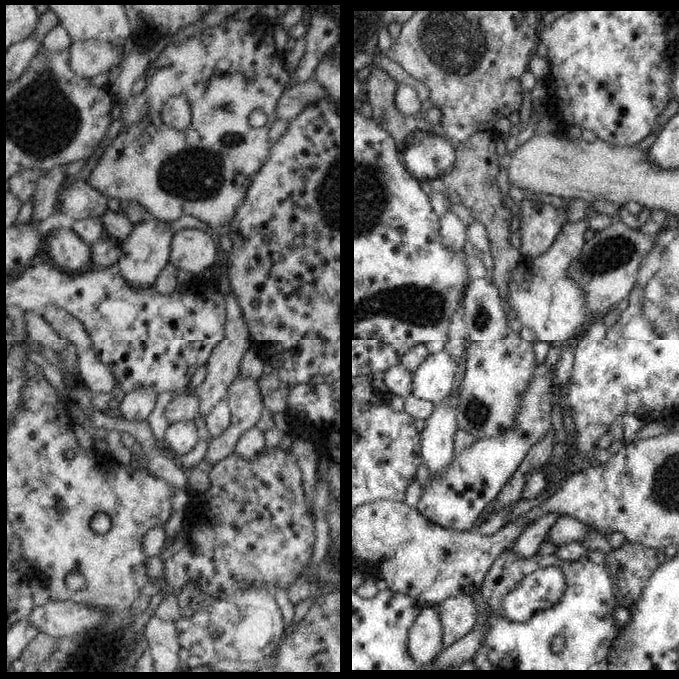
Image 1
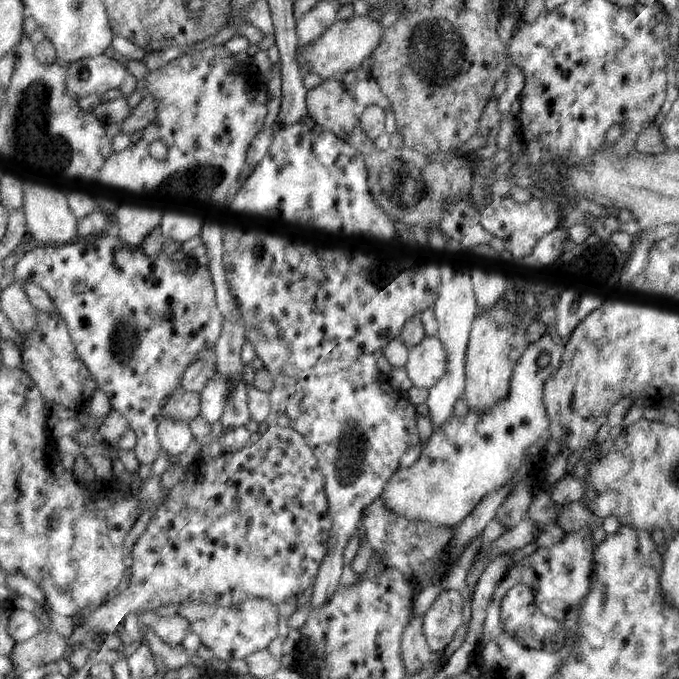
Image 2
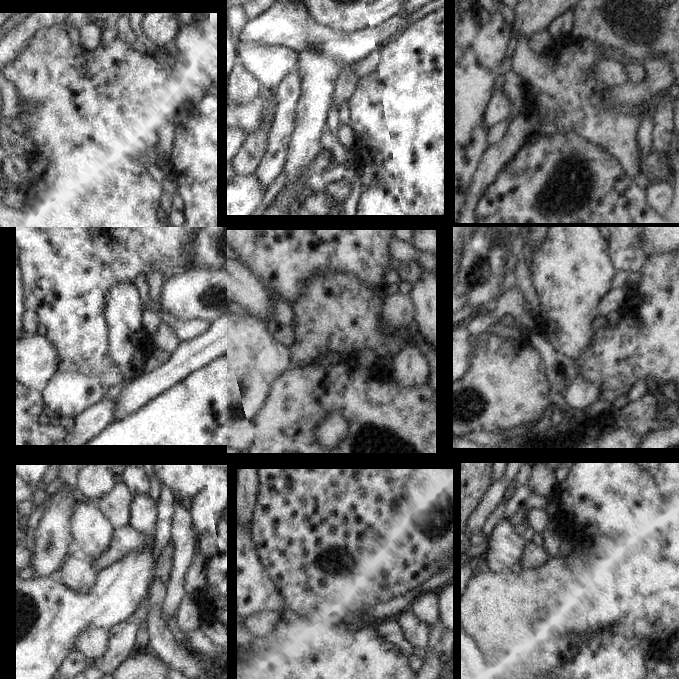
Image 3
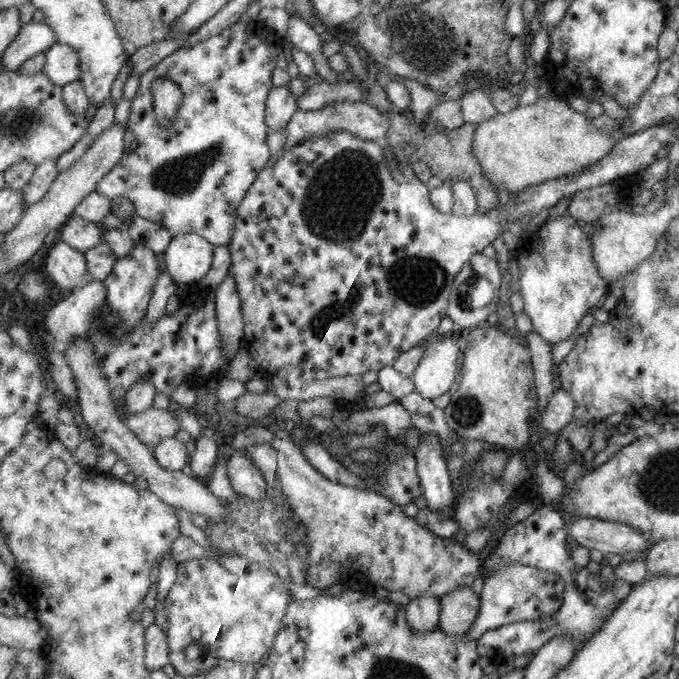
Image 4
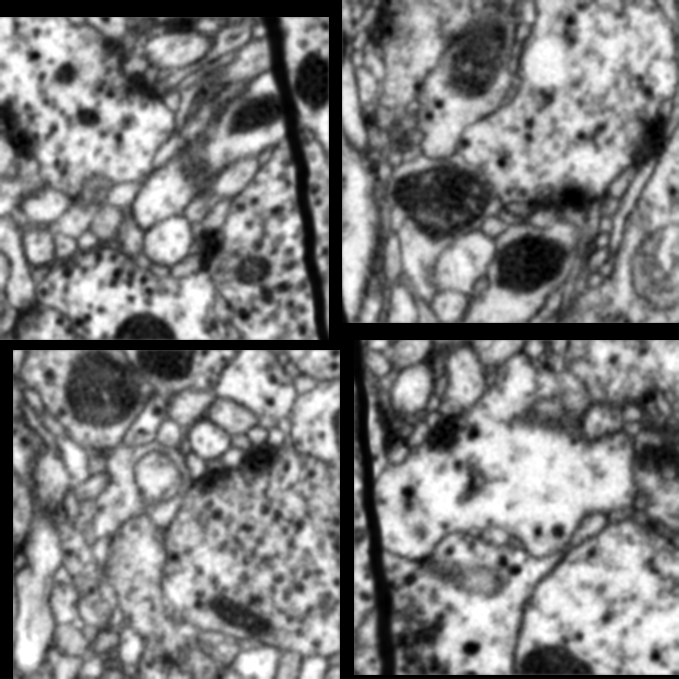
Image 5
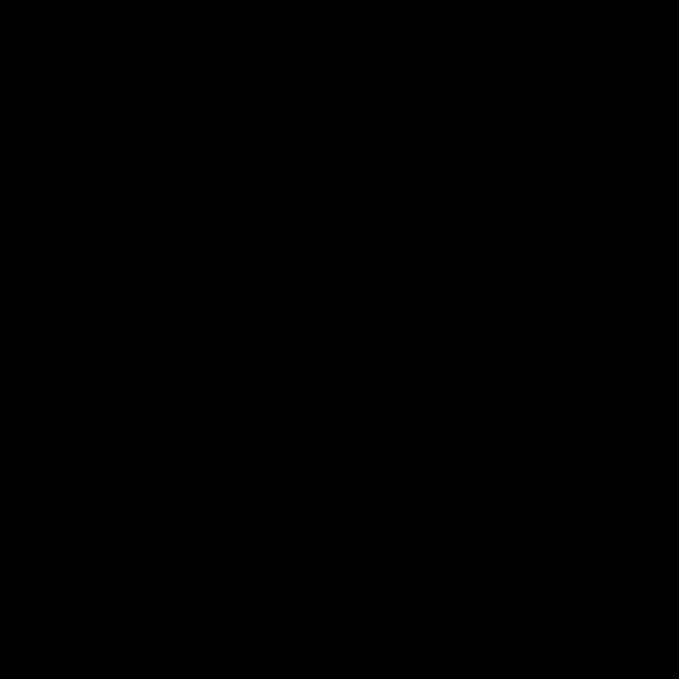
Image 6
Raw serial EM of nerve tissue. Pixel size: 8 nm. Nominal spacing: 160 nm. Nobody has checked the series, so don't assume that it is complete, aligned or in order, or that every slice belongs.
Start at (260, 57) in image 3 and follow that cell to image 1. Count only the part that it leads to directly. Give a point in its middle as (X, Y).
(91, 58)

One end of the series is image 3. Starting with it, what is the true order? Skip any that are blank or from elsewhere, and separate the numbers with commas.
3, 4, 1, 2, 5

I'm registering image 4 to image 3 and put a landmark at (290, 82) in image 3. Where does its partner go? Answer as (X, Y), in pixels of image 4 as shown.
(73, 87)

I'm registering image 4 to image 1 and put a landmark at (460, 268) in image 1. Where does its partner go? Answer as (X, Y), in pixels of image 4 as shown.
(450, 248)

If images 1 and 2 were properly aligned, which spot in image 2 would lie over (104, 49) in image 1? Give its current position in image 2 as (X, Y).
(86, 75)

